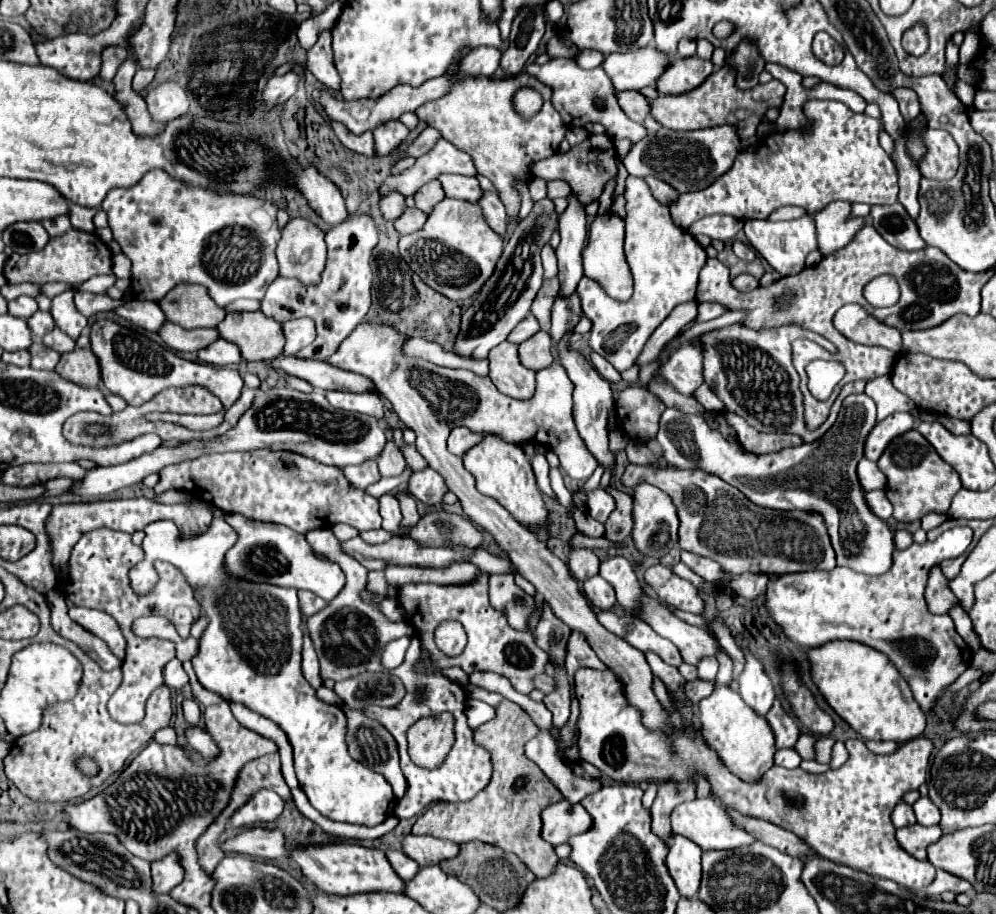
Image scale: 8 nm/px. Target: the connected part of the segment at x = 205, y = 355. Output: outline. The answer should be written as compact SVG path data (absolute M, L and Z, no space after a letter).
M218 339L218 341L214 341L214 345L200 349L198 359L202 363L212 363L212 365L234 365L240 361L240 349L238 349L238 345L234 345L226 339Z

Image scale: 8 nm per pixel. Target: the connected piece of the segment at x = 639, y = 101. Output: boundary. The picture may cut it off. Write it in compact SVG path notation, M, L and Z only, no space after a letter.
M620 91L618 105L632 121L644 123L646 115L648 115L648 101L640 95L640 91Z

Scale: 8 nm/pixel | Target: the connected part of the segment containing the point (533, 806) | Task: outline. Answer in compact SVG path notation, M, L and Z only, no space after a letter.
M500 701L496 707L496 717L474 729L474 741L492 755L494 773L490 785L478 793L478 797L460 803L436 803L424 815L420 815L412 827L416 835L432 835L438 839L448 839L456 843L484 841L496 845L504 851L518 855L518 859L536 875L548 877L558 857L554 847L540 837L540 811L560 801L560 791L546 779L542 769L524 755L524 745L536 737L538 727L530 721L530 715L512 701Z

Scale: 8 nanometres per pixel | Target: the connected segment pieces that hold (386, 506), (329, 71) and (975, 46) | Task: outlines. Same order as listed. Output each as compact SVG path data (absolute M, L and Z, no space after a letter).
M386 493L380 497L380 515L384 519L382 527L386 531L396 531L398 523L402 519L402 511L400 511L400 503L392 493Z
M323 30L318 35L314 47L308 51L308 69L314 77L332 93L338 93L340 79L332 61L332 35L331 30Z
M976 27L965 33L964 41L959 49L959 63L967 64L973 60L979 52L980 38L976 33Z

